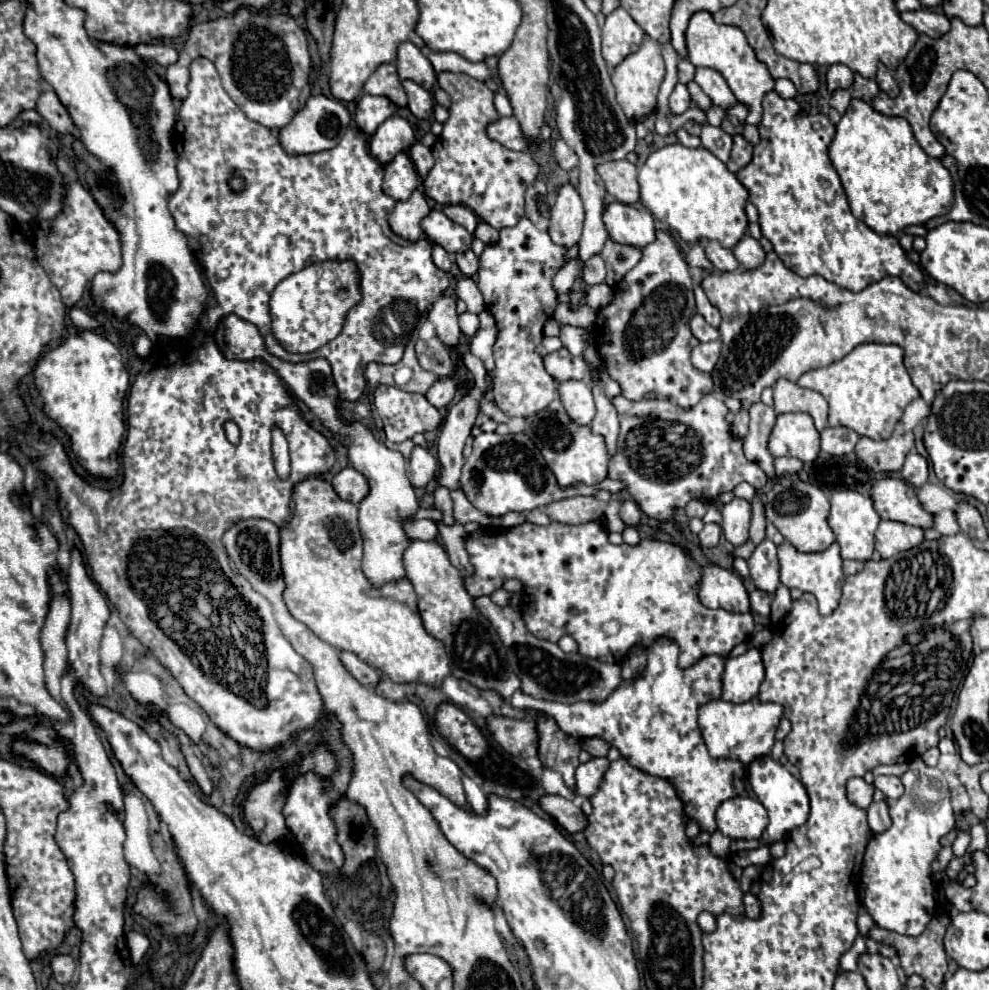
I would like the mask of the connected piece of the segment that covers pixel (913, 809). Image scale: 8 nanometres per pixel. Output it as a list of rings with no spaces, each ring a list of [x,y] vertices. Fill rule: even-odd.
[[[915,758],[909,762],[909,770],[901,776],[901,782],[905,786],[905,792],[889,808],[893,824],[889,830],[875,834],[869,840],[865,860],[863,860],[861,880],[867,884],[865,910],[873,916],[879,928],[893,930],[893,932],[907,934],[907,936],[919,936],[925,930],[927,922],[933,918],[933,912],[937,908],[937,892],[929,878],[929,868],[931,868],[931,862],[937,858],[937,852],[941,850],[939,838],[947,834],[949,830],[953,830],[955,826],[955,814],[951,808],[947,780],[939,768],[931,768],[921,758]]]

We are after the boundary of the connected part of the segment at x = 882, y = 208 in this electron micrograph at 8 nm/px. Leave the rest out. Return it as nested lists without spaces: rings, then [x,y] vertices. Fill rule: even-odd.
[[[851,100],[851,106],[835,126],[835,138],[829,148],[831,162],[841,176],[851,212],[877,234],[897,234],[905,226],[925,224],[935,216],[949,214],[953,206],[951,172],[935,158],[929,158],[915,142],[911,126],[905,118],[889,118],[873,110],[869,102]]]

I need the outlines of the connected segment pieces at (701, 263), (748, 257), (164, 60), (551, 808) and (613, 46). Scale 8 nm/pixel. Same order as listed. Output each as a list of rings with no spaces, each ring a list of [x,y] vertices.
[[[697,242],[689,252],[687,252],[687,256],[685,256],[685,260],[687,260],[687,264],[689,266],[699,266],[699,268],[711,268],[709,266],[709,262],[707,262],[707,258],[705,258],[705,250],[703,250],[703,246]]]
[[[745,234],[745,236],[737,242],[737,246],[733,248],[733,254],[735,254],[735,258],[739,258],[739,264],[741,264],[743,268],[747,268],[747,270],[753,270],[753,268],[761,266],[763,260],[765,260],[765,250],[763,250],[761,244],[759,244],[755,238],[751,238],[749,234]]]
[[[139,44],[133,48],[137,52],[139,58],[143,60],[151,60],[151,62],[157,62],[161,66],[171,66],[173,62],[177,62],[177,52],[175,48],[171,46],[165,46],[165,44]]]
[[[545,796],[541,800],[541,808],[547,814],[551,814],[557,820],[557,824],[571,834],[587,828],[587,816],[575,802],[569,802],[561,796]]]
[[[615,8],[601,28],[603,58],[607,60],[609,70],[613,70],[625,56],[639,50],[643,36],[645,32],[629,16],[629,12],[625,12],[623,8]]]

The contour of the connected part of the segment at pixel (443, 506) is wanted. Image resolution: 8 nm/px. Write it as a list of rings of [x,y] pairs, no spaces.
[[[437,488],[435,490],[435,502],[433,502],[433,508],[443,512],[443,522],[453,522],[453,514],[451,514],[451,496],[449,496],[449,490],[447,488]]]

